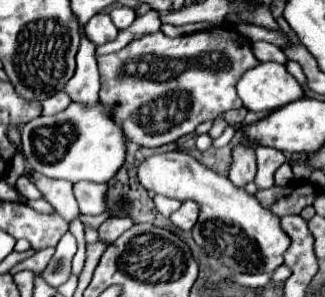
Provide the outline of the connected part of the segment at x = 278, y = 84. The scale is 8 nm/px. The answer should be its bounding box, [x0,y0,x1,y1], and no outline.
[236,62,304,112]

